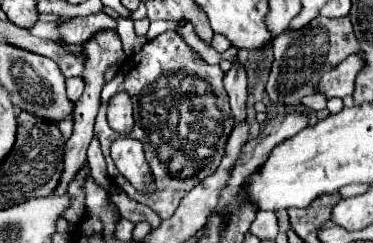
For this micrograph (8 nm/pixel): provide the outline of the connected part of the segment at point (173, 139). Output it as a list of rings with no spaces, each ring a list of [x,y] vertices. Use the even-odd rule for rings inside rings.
[[[165,31],[148,41],[139,53],[131,57],[131,61],[127,61],[127,65],[123,65],[119,75],[123,73],[127,73],[127,93],[135,107],[135,129],[131,137],[145,145],[147,161],[157,179],[157,191],[153,195],[141,195],[135,191],[131,183],[125,183],[123,177],[117,177],[117,167],[109,157],[109,147],[119,133],[109,127],[105,111],[109,99],[121,91],[119,77],[111,81],[111,93],[101,93],[101,107],[95,123],[95,133],[99,135],[107,161],[107,173],[131,199],[151,207],[161,219],[167,219],[173,215],[185,193],[217,169],[225,153],[229,133],[235,125],[229,107],[229,95],[223,87],[225,73],[219,65],[209,65],[175,31]],[[171,81],[177,81],[179,85]],[[149,87],[153,89],[145,91]]]

